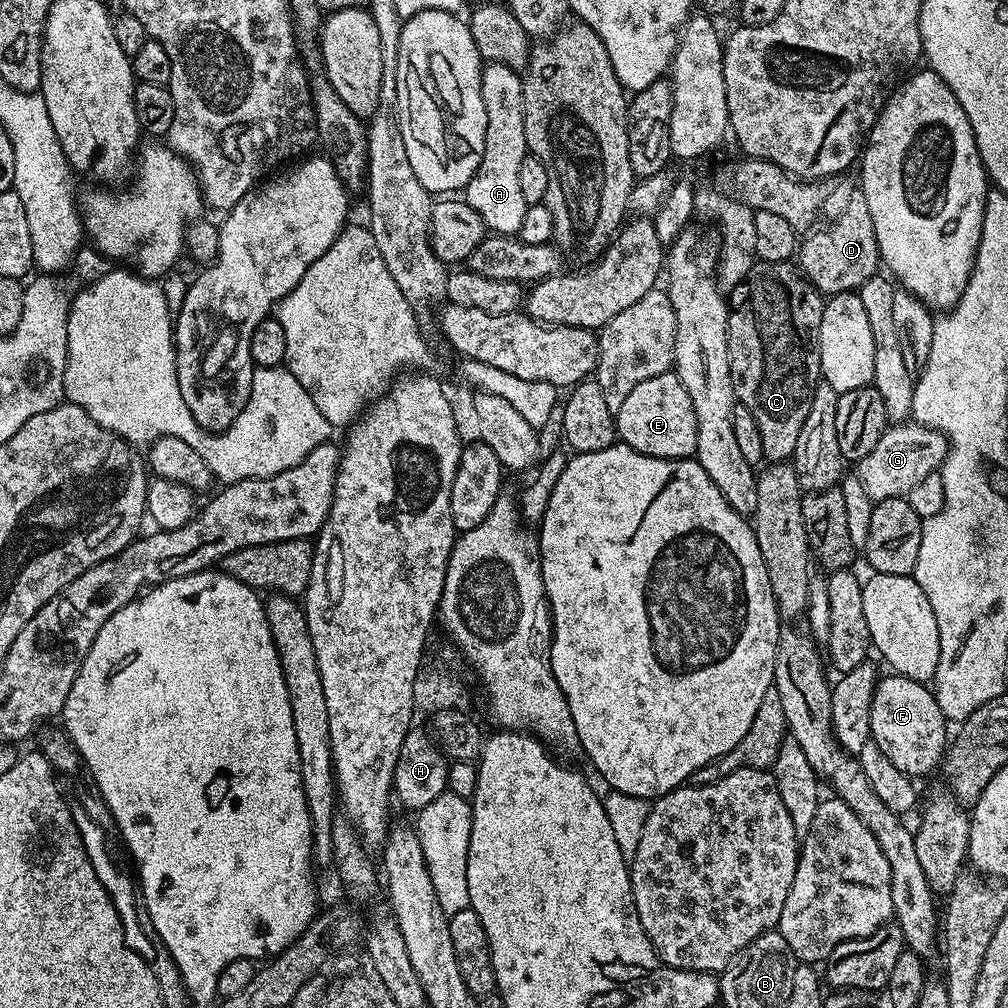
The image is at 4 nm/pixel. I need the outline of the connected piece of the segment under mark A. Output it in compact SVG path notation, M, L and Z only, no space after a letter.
M484 64L482 70L482 102L486 114L486 142L482 162L462 190L466 201L482 218L489 233L516 236L526 215L528 203L522 198L519 171L522 158L530 155L526 142L526 114L524 113L524 81L517 69L505 64Z

